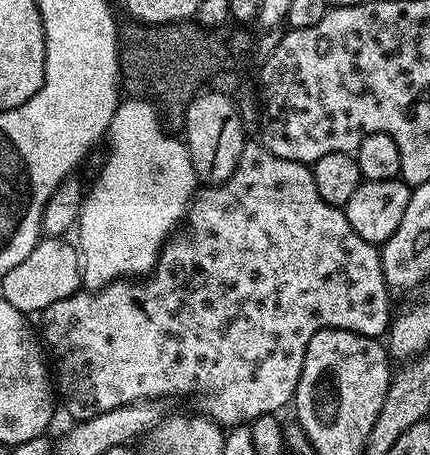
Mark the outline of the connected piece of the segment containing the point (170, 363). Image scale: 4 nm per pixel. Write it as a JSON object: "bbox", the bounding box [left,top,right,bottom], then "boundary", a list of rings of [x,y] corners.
{"bbox":[40,142,391,429],"boundary":[[[259,142],[246,143],[239,158],[239,166],[235,166],[235,174],[231,174],[227,182],[202,187],[194,195],[187,213],[188,224],[189,232],[182,231],[166,240],[157,260],[157,267],[148,276],[122,278],[96,290],[78,290],[75,294],[47,306],[45,311],[40,313],[40,335],[51,357],[51,368],[55,373],[55,392],[60,403],[62,400],[66,410],[73,415],[74,421],[95,418],[99,412],[115,410],[119,406],[134,404],[140,400],[161,400],[166,398],[165,396],[197,396],[201,402],[200,411],[216,424],[226,429],[234,428],[236,424],[249,424],[263,415],[274,415],[280,407],[295,400],[299,374],[303,374],[307,342],[311,342],[311,338],[315,338],[319,330],[342,328],[374,338],[384,337],[388,333],[391,323],[391,289],[383,274],[378,245],[369,244],[359,238],[351,222],[347,222],[344,211],[338,205],[329,204],[322,198],[315,186],[310,165],[279,158],[268,152]]]}

